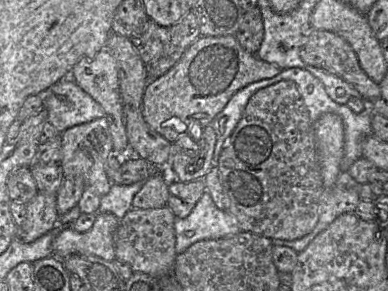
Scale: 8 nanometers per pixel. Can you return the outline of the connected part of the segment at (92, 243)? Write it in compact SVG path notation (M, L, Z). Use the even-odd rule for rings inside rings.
M111 213L96 214L92 228L78 233L71 227L62 228L54 238L53 255L65 259L72 254L94 255L106 261L115 259L115 232L119 219Z

